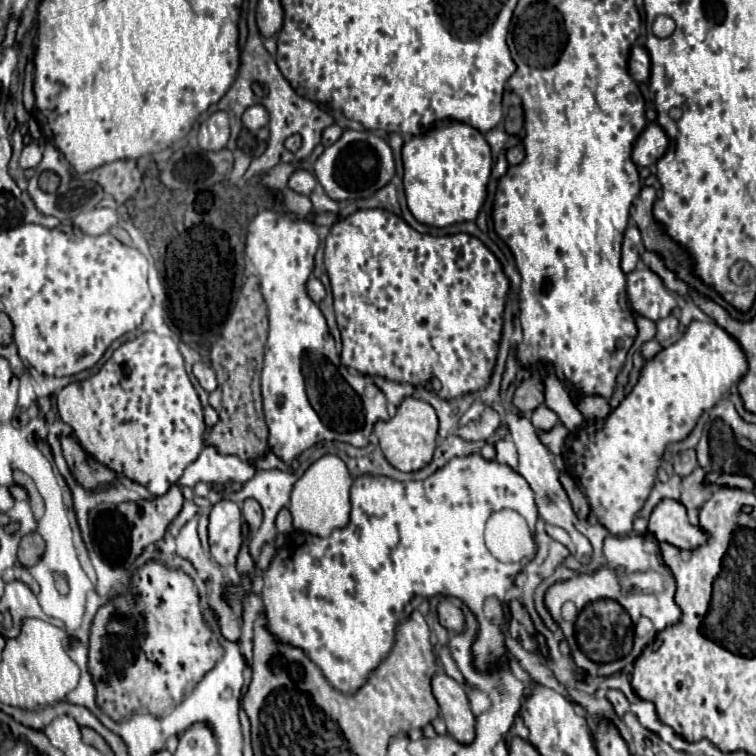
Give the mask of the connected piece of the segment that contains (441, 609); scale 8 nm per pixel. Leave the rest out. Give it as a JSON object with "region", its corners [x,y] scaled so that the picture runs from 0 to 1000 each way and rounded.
{"region":[[[583,790],[581,792],[581,800],[578,800],[578,811],[581,811],[581,824],[589,829],[589,832],[597,832],[597,835],[610,835],[615,821],[612,821],[612,811],[604,800],[599,800],[591,790]]]}

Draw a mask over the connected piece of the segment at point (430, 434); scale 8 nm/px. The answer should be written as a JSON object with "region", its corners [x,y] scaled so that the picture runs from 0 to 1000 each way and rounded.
{"region":[[[538,525],[525,538],[522,552],[512,557],[499,557],[493,570],[501,578],[501,591],[507,594],[509,607],[528,623],[544,626],[562,618],[573,604],[575,578],[578,578],[578,549],[565,530],[557,530],[552,525]]]}

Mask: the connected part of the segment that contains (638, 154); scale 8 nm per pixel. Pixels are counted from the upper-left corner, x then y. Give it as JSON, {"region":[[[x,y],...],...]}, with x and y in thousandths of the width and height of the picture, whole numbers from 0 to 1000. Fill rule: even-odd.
{"region":[[[858,163],[851,171],[851,179],[845,179],[845,184],[840,187],[840,200],[837,200],[840,218],[856,221],[866,216],[882,200],[882,194],[885,194],[885,184],[880,173],[869,163]]]}

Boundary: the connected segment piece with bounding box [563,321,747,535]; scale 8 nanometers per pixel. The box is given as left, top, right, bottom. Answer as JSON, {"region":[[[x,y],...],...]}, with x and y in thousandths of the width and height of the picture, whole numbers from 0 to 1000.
{"region":[[[917,425],[906,443],[885,459],[877,459],[864,475],[853,478],[843,509],[835,520],[795,557],[776,557],[763,570],[758,570],[750,586],[750,599],[745,602],[750,626],[761,631],[779,660],[782,681],[808,705],[808,708],[829,708],[835,705],[837,687],[848,676],[851,665],[856,663],[866,634],[869,620],[874,615],[877,599],[882,589],[906,581],[919,560],[925,557],[927,546],[939,541],[954,528],[964,522],[964,515],[978,507],[978,501],[988,491],[988,475],[978,454],[943,425]]]}

